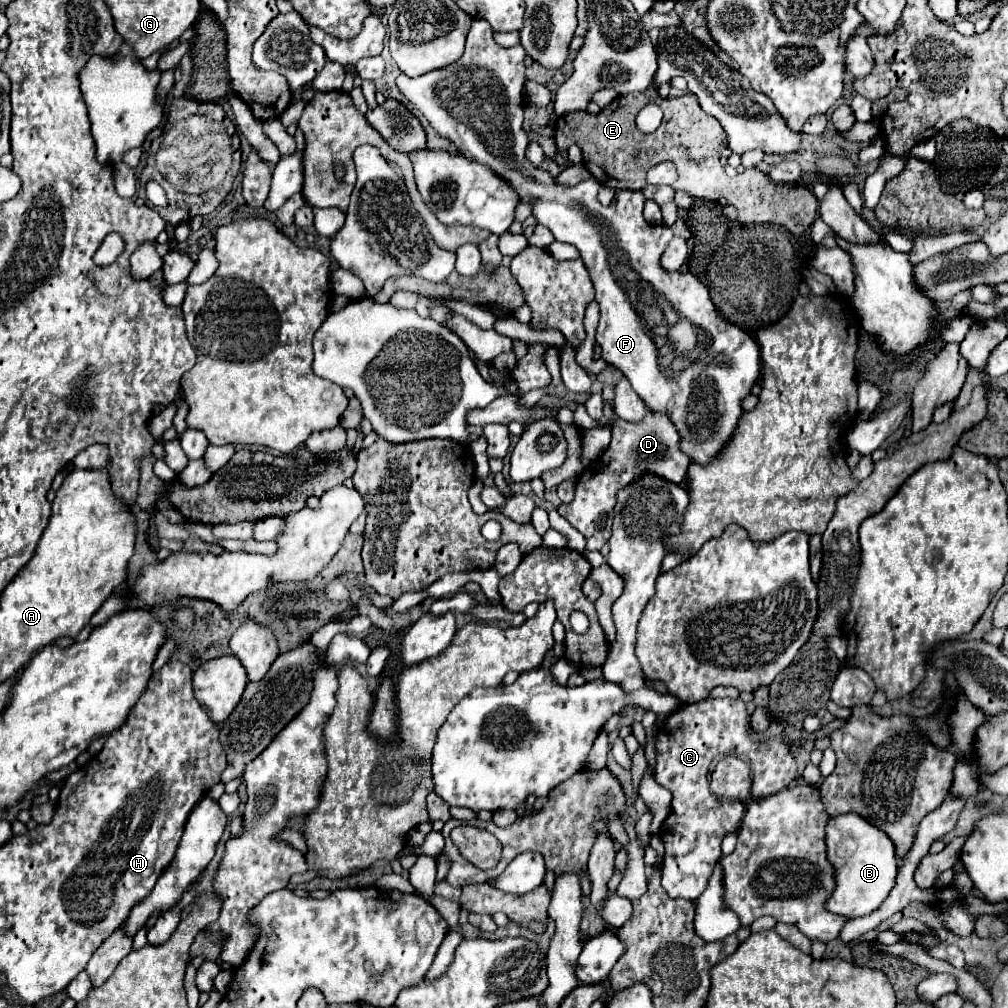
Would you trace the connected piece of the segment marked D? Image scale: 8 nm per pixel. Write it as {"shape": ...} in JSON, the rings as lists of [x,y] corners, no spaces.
{"shape":[[[648,413],[638,423],[618,419],[612,427],[610,447],[602,453],[598,461],[594,461],[590,467],[586,467],[586,471],[582,471],[576,483],[576,495],[572,503],[562,505],[558,513],[586,537],[586,549],[600,551],[604,543],[610,539],[612,513],[618,487],[632,483],[634,479],[638,479],[638,475],[646,471],[662,475],[666,477],[666,481],[680,485],[684,483],[688,465],[690,459],[686,459],[686,455],[678,451],[678,433],[670,427],[670,419],[666,419],[666,415]]]}

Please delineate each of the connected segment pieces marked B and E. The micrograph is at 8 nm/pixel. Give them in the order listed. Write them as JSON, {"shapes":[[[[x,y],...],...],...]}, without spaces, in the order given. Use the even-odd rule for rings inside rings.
{"shapes":[[[[850,813],[830,819],[826,827],[826,845],[830,863],[834,863],[836,869],[836,889],[828,899],[828,911],[848,919],[874,913],[894,889],[898,875],[898,859],[888,835],[866,823],[862,817]]],[[[654,83],[642,93],[630,93],[630,95],[620,95],[616,97],[610,105],[606,105],[598,115],[592,115],[588,111],[574,111],[568,115],[560,115],[556,121],[554,129],[554,143],[564,151],[572,143],[580,145],[584,165],[588,171],[600,181],[600,185],[612,187],[612,189],[644,189],[646,187],[646,171],[662,161],[672,161],[678,169],[678,181],[674,183],[674,189],[688,191],[690,195],[698,199],[708,199],[708,201],[720,201],[725,198],[725,202],[734,205],[738,209],[738,223],[748,225],[748,223],[778,223],[784,225],[792,235],[802,235],[812,221],[816,219],[818,211],[818,199],[814,193],[804,187],[804,185],[784,185],[784,183],[774,183],[770,177],[766,177],[760,171],[745,171],[743,174],[737,174],[735,177],[728,177],[724,173],[724,167],[720,161],[720,151],[728,147],[728,135],[714,119],[712,115],[706,115],[696,99],[696,95],[688,94],[682,97],[662,98],[658,95]],[[648,103],[658,103],[663,110],[663,119],[660,127],[654,133],[640,133],[636,131],[634,119],[638,111],[648,105]]]]}

